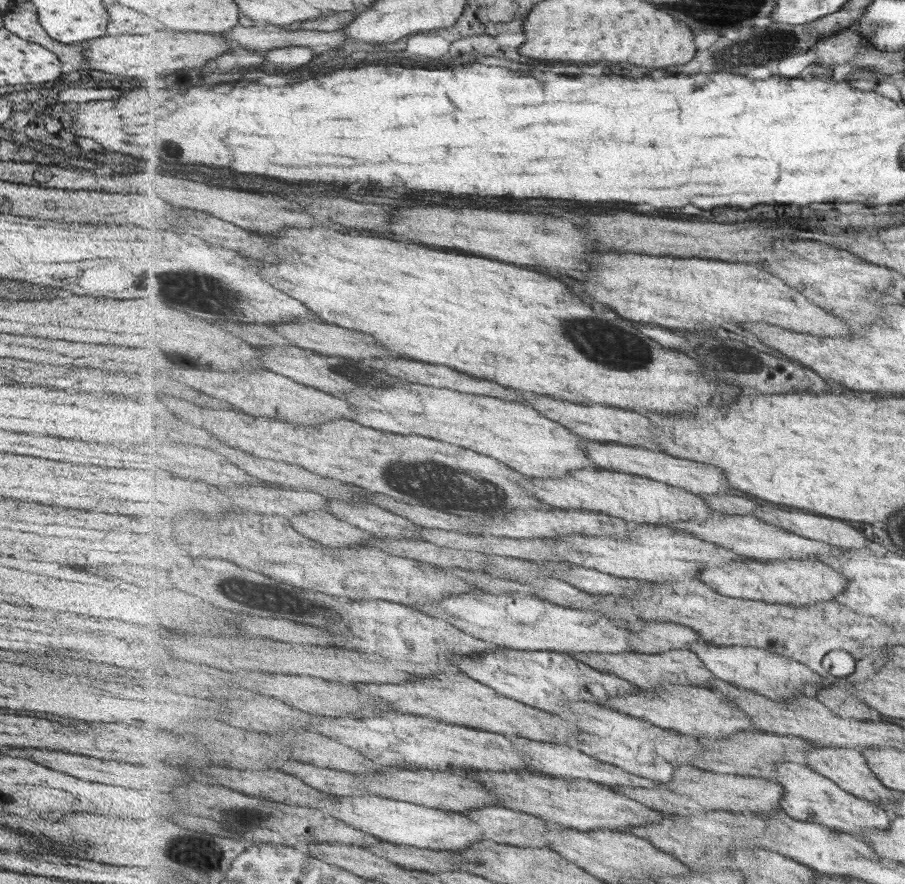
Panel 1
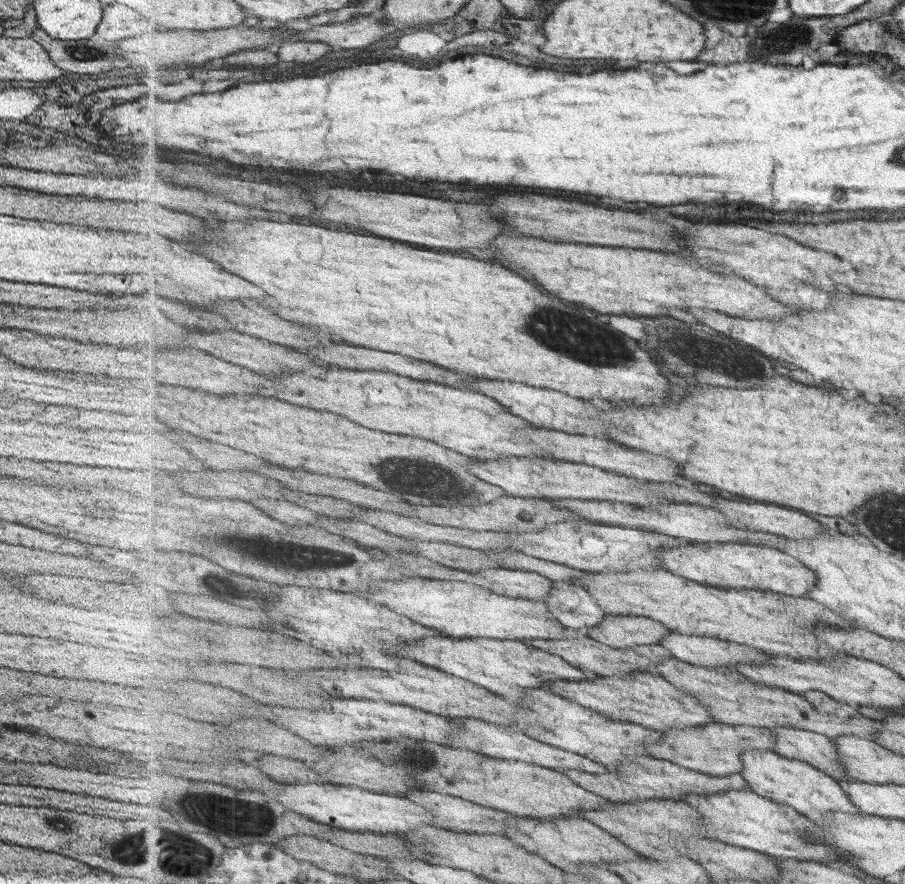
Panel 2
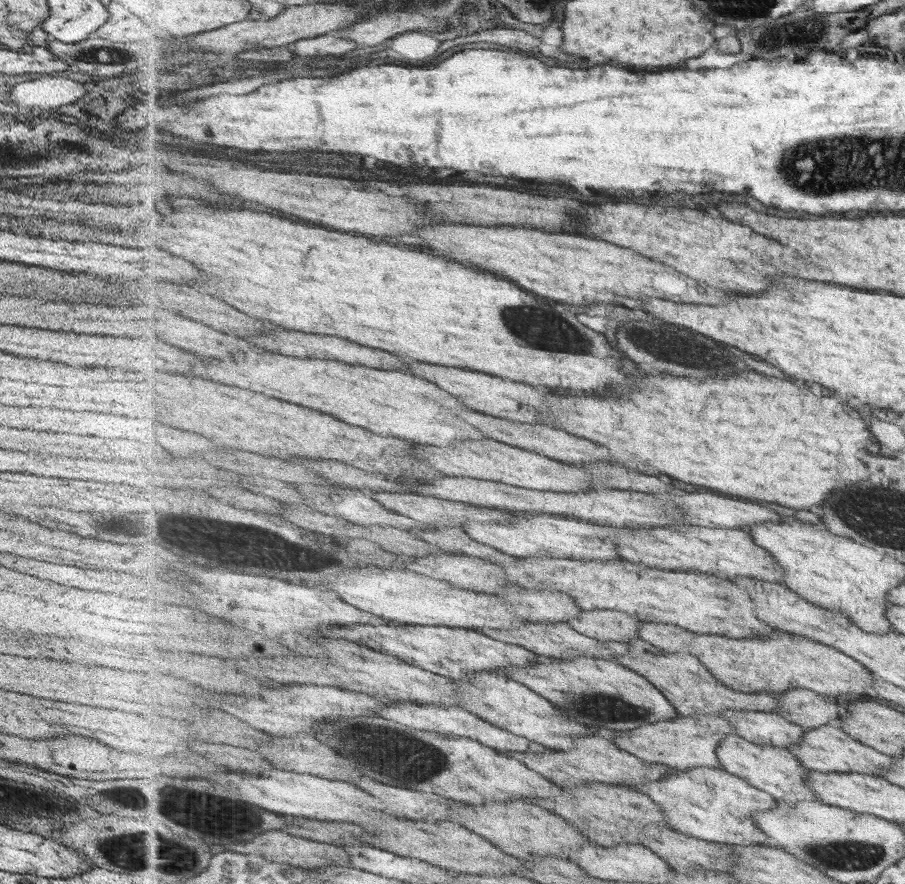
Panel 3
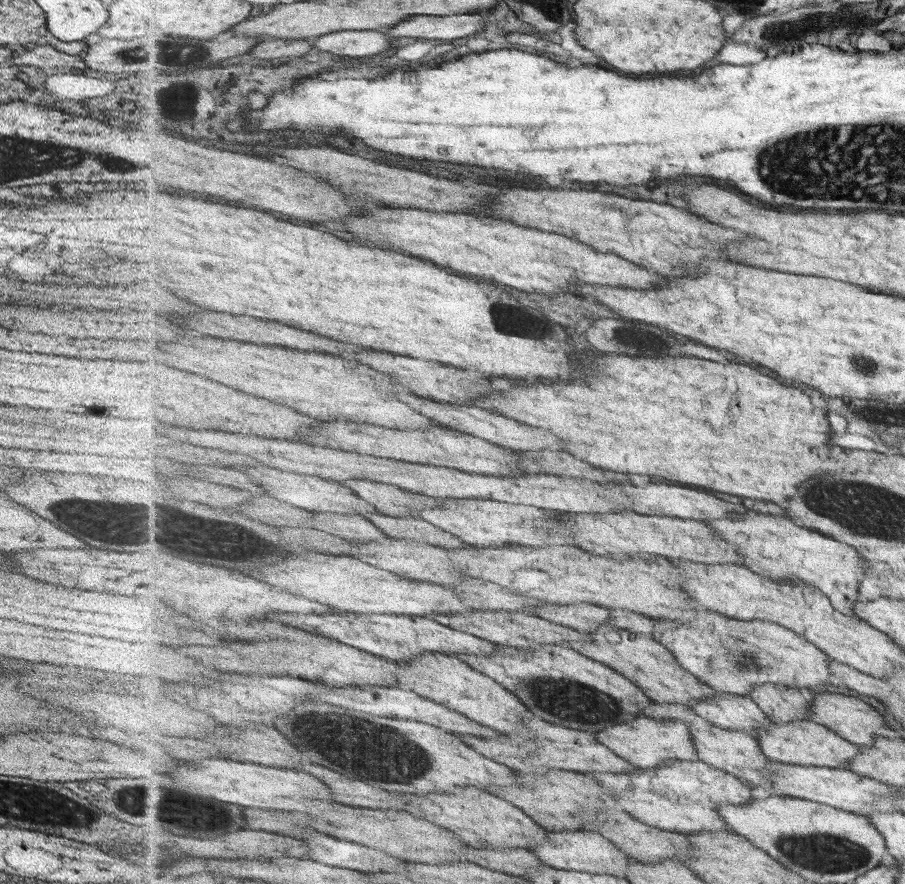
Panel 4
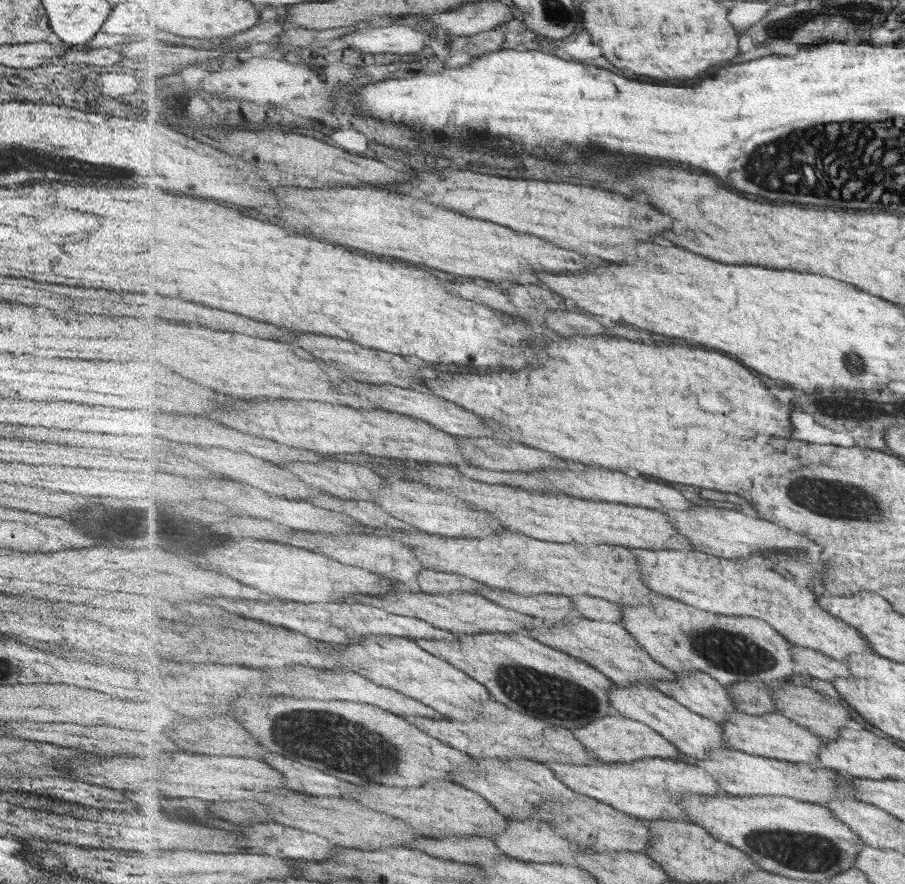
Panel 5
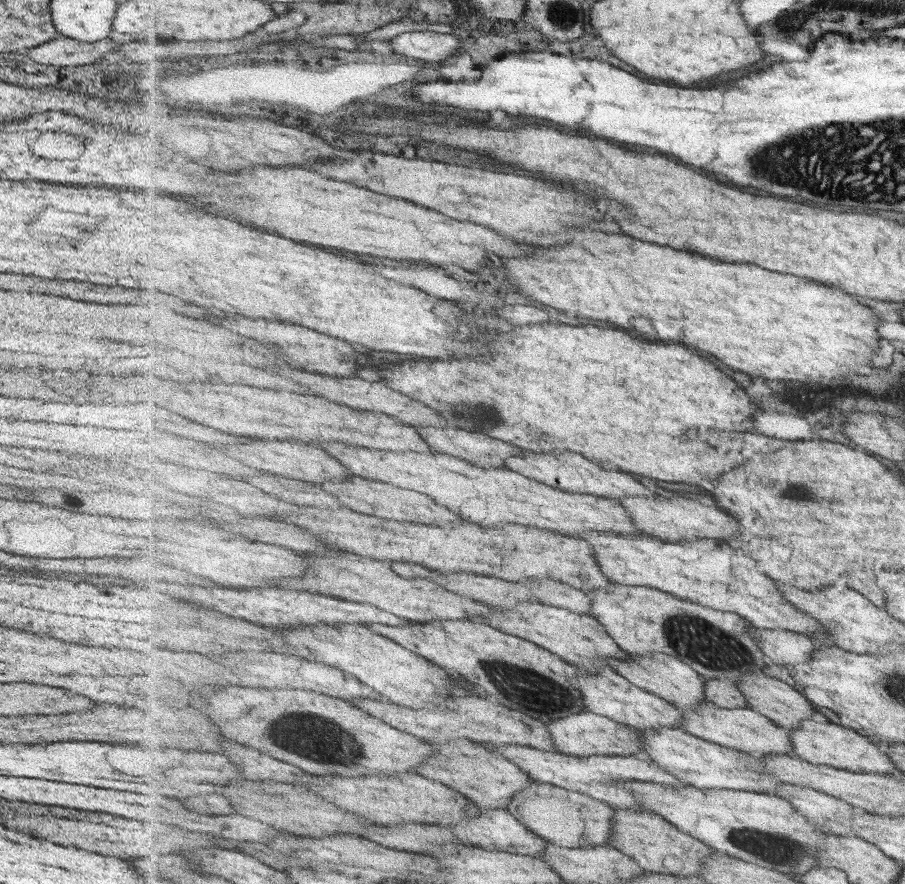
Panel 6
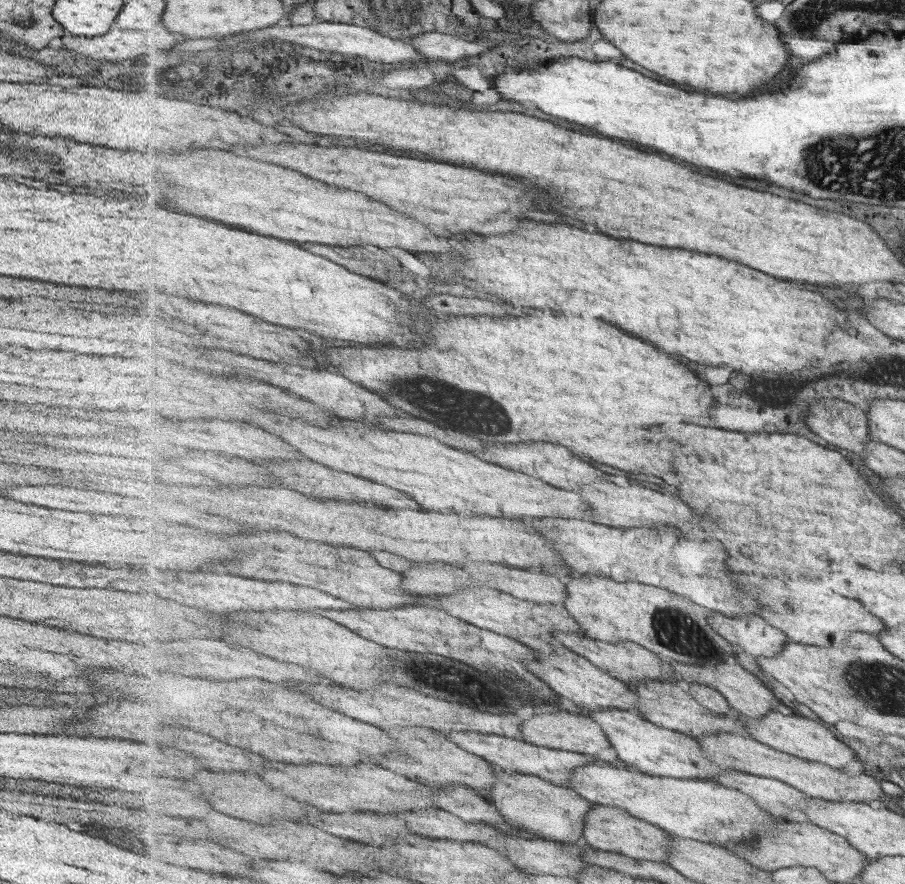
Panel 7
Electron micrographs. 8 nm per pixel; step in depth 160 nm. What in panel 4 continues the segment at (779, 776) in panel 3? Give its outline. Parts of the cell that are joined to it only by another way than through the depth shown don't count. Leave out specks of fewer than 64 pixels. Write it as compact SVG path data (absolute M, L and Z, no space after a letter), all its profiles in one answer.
M652 701L652 705L646 706L644 712L641 712L641 714L658 721L668 721L671 718L682 720L686 725L690 726L690 733L695 741L696 749L698 750L699 758L702 762L718 768L719 770L734 774L742 780L760 782L760 784L770 786L770 782L772 782L772 774L769 769L771 769L772 761L771 758L767 758L768 756L763 752L762 744L754 735L744 733L743 731L727 730L726 728L719 727L715 725L712 720L699 716L695 710L693 710L693 707L689 707L685 704L669 704L668 702Z

